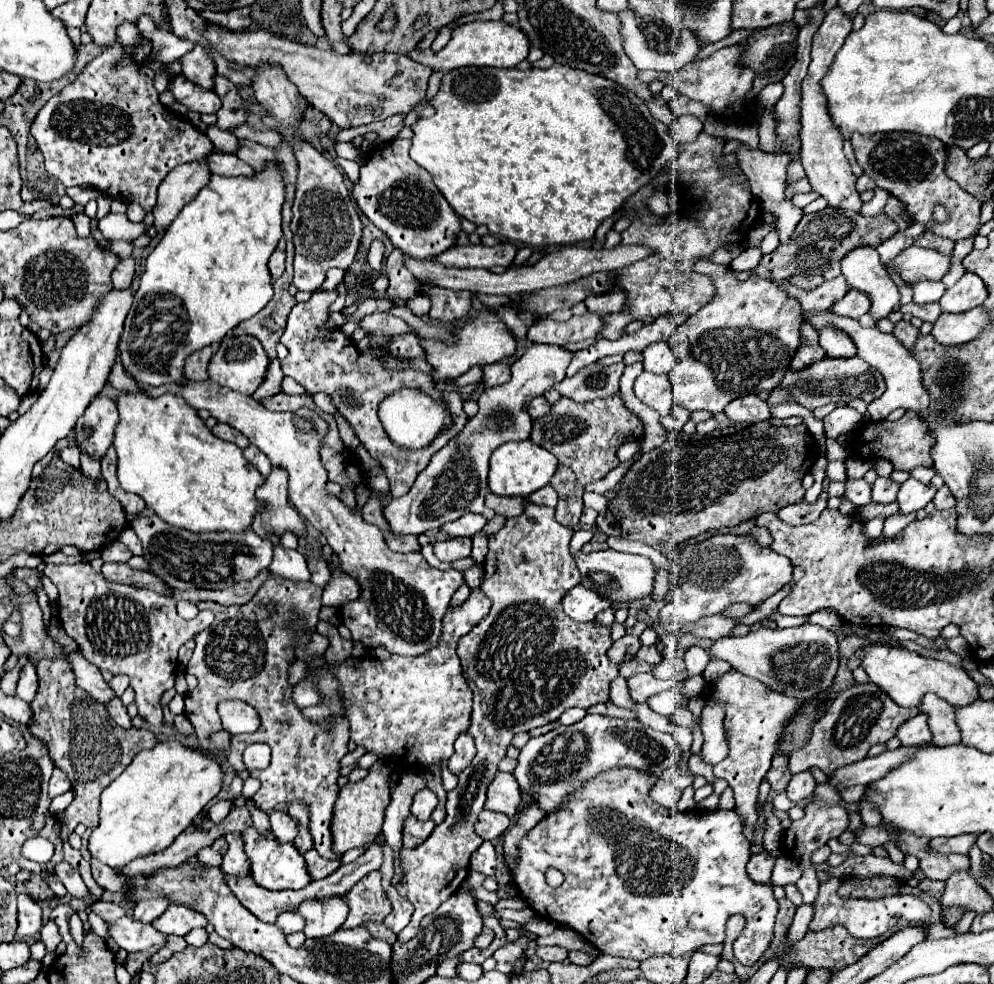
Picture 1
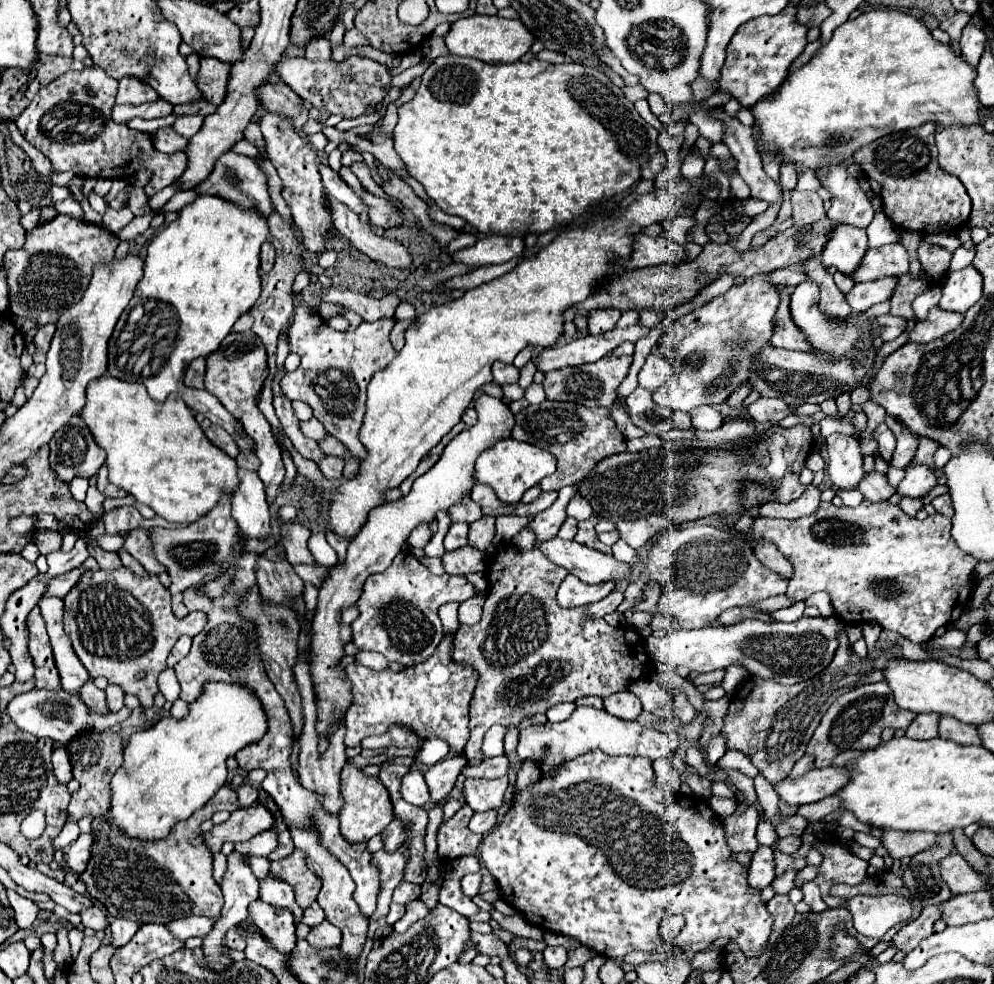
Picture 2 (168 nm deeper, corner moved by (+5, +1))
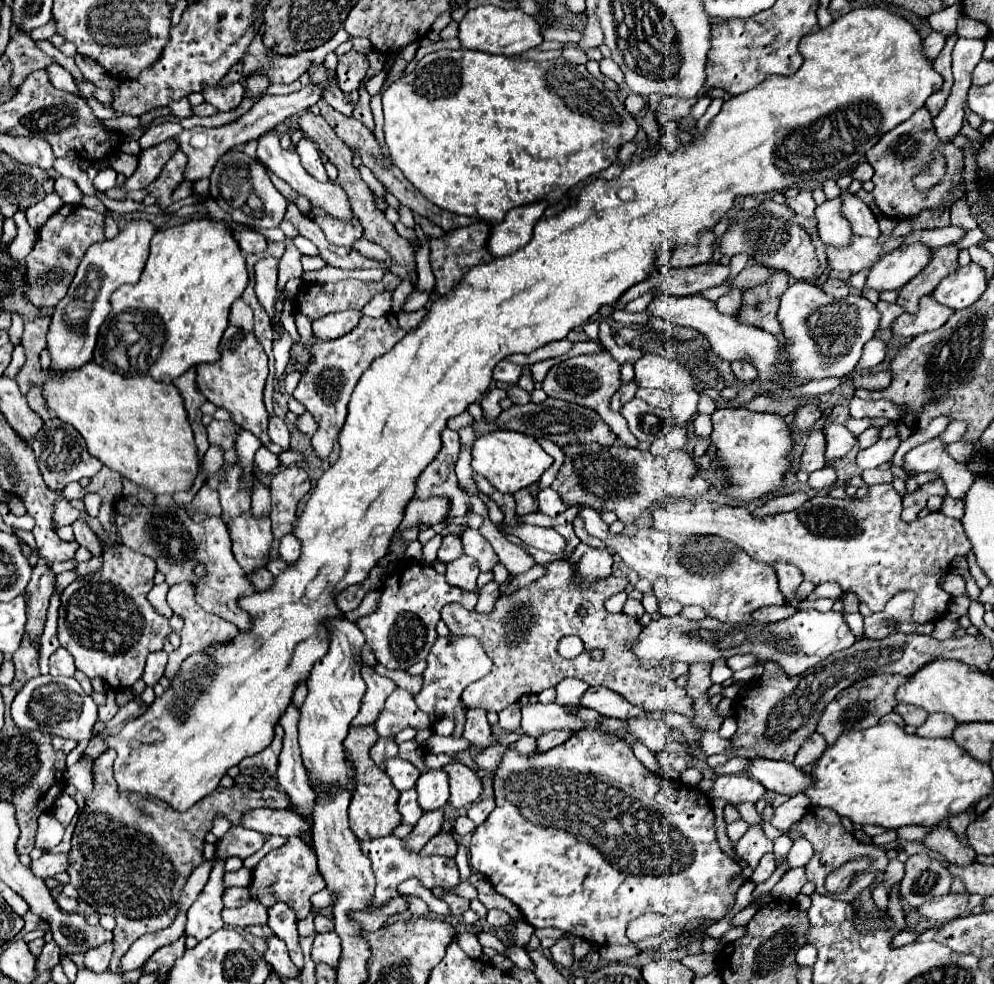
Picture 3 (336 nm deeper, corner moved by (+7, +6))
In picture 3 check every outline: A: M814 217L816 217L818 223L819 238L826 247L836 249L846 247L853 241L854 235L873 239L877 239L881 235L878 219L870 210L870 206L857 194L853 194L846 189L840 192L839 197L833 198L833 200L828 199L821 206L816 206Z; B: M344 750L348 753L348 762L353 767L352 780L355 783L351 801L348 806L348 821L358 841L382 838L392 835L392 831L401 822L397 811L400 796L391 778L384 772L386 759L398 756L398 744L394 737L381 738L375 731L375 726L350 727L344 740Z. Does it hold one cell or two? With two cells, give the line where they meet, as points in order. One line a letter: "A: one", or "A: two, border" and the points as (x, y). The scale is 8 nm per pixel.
A: two, border (839, 196), (840, 210), (848, 222), (853, 235)
B: two, border (379, 736), (370, 747), (369, 756), (383, 769)

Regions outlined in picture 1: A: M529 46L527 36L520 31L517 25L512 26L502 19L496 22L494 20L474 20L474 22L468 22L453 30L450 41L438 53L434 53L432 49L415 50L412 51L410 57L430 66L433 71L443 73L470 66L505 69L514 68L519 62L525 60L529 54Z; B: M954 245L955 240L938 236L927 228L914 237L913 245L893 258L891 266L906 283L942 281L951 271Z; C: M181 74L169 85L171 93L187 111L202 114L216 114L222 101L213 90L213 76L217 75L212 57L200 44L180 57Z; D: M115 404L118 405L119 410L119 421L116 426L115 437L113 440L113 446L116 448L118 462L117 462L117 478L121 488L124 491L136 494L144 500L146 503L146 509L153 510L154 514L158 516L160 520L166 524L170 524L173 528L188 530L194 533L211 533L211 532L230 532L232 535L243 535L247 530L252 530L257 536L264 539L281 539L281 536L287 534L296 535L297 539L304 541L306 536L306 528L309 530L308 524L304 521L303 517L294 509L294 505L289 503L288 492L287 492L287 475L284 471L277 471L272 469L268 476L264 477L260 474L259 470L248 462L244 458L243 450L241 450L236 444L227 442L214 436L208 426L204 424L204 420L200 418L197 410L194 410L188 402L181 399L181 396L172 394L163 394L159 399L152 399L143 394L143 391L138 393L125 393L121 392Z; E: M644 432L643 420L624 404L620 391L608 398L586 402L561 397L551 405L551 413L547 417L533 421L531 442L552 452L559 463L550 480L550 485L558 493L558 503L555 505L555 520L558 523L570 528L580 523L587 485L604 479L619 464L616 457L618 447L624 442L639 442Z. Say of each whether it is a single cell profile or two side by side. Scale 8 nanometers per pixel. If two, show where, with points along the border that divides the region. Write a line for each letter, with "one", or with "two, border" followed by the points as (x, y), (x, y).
A: one
B: two, border (913, 245), (936, 248), (951, 253)
C: two, border (181, 75), (202, 87), (212, 89)
D: two, border (265, 477), (255, 490), (264, 507), (255, 515), (251, 529)
E: one

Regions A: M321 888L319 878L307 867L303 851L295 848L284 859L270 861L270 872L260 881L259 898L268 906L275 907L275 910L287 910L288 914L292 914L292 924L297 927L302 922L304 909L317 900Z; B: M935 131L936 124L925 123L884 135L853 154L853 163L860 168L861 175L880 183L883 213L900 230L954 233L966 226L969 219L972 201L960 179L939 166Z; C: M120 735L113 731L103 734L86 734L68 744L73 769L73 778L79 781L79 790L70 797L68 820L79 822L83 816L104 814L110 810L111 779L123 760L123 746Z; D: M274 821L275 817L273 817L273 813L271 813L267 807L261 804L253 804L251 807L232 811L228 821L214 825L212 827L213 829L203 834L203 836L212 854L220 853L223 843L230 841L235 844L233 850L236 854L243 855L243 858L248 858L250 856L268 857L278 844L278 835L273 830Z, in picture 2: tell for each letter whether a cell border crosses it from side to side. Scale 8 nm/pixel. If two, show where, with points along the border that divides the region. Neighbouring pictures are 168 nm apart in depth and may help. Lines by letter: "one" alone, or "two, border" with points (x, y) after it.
A: two, border (269, 874), (275, 879), (282, 880), (291, 888), (294, 900), (303, 909)
B: one
C: one
D: two, border (272, 830), (263, 830), (245, 841), (234, 843)

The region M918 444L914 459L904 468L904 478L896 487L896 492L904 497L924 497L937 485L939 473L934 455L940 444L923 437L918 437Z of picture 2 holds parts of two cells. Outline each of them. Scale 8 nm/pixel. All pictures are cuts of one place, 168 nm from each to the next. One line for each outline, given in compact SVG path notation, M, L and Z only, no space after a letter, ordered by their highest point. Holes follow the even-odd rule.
M918 437L919 448L917 448L916 455L912 460L913 463L926 464L928 467L932 467L936 470L934 464L934 455L940 444L937 444L935 440Z
M910 462L904 471L904 478L896 487L896 492L904 497L924 497L937 485L939 473L926 464Z

